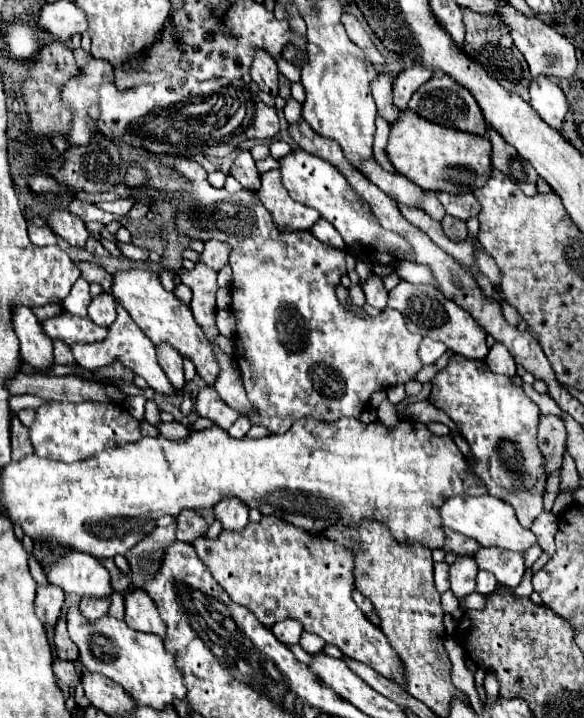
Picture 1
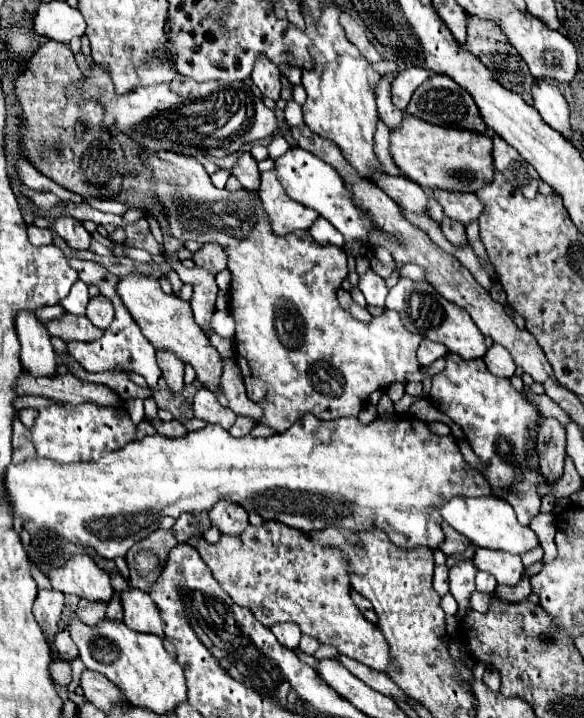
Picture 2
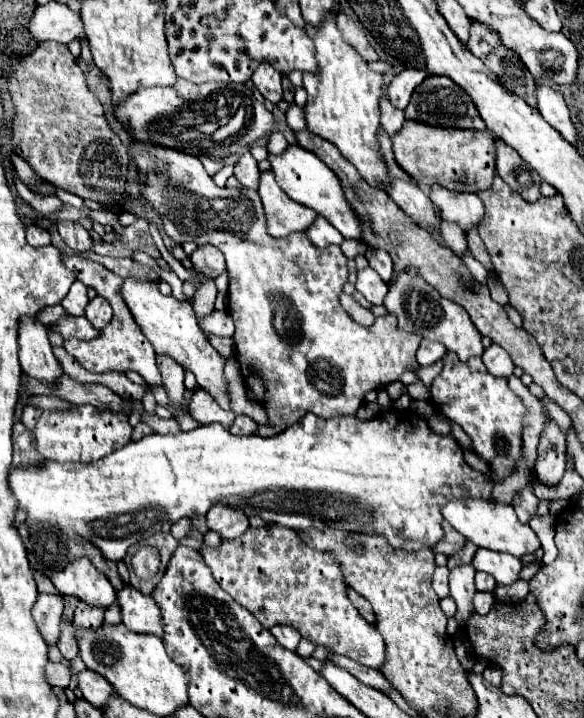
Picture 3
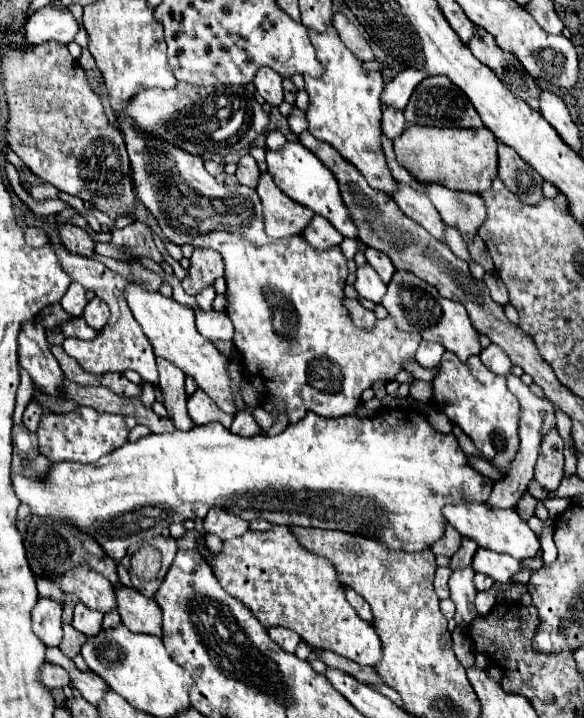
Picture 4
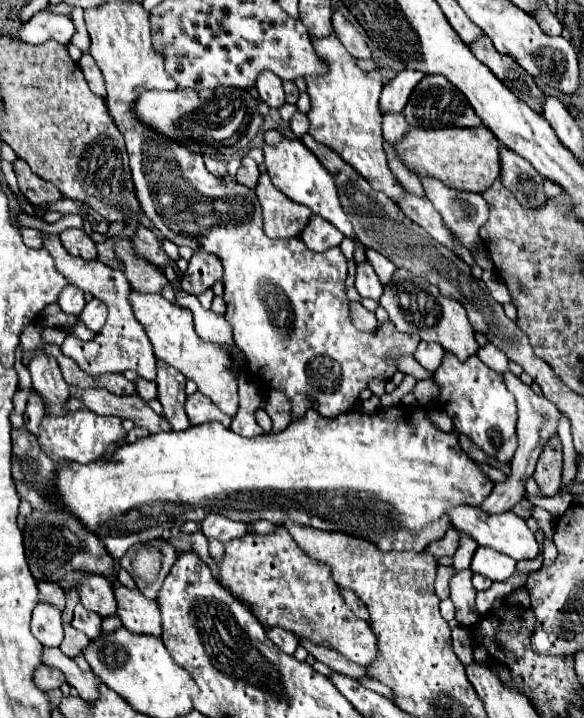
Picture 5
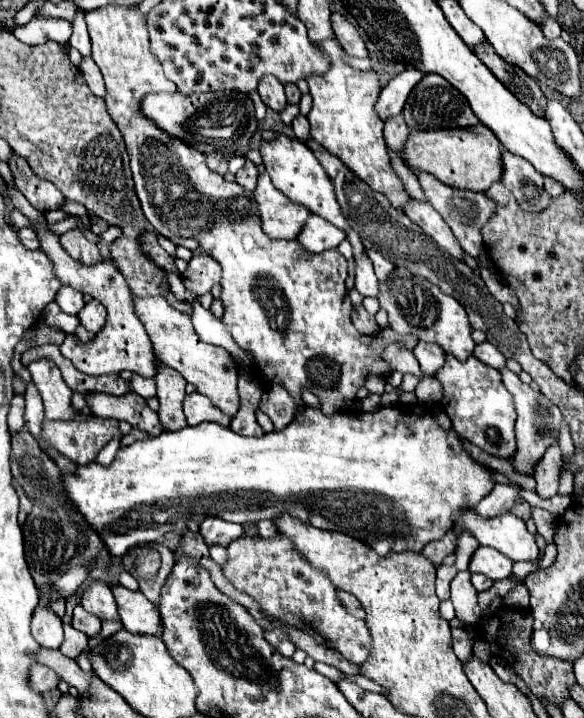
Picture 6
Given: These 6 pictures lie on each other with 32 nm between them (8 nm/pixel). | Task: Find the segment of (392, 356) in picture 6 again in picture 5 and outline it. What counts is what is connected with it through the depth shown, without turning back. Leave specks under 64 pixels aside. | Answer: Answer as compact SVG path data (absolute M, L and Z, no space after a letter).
M404 356L404 358L400 358L400 360L398 360L398 370L414 376L416 380L428 380L428 378L434 376L432 372L424 370L424 368L414 360L414 356Z

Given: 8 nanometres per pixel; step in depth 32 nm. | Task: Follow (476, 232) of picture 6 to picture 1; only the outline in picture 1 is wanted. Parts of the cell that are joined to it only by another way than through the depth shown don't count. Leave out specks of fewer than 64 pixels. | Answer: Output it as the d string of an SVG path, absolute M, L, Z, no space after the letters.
M448 192L436 194L450 216L468 220L470 216L476 216L480 212L480 204L476 204L476 198L472 194L448 194Z

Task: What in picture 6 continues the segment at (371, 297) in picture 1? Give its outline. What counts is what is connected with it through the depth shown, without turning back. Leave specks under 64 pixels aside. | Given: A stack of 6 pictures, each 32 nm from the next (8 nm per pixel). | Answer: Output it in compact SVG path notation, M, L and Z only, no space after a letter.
M364 254L360 260L356 260L356 290L362 296L372 296L378 298L378 278L372 270L370 258Z

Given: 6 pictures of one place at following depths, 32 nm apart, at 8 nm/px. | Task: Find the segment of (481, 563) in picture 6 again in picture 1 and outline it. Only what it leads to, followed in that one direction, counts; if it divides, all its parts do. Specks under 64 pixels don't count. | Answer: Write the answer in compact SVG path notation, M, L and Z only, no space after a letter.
M496 546L482 548L480 554L476 554L476 564L478 568L492 572L500 584L506 584L510 588L516 588L520 584L526 570L524 552L510 552Z

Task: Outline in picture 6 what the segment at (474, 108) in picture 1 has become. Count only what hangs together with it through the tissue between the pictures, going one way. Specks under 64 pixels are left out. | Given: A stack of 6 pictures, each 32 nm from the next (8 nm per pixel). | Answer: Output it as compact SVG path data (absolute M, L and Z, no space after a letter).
M426 74L420 84L412 90L412 96L408 96L408 104L402 112L406 124L410 130L438 130L438 128L468 128L480 124L478 116L472 112L468 100L442 76L438 74Z

